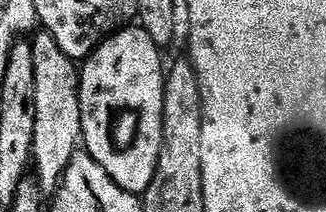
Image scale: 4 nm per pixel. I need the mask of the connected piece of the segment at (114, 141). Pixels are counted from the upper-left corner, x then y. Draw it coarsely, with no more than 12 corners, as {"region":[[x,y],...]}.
{"region":[[138,24],[80,70],[83,149],[126,192],[154,180],[166,62]]}

